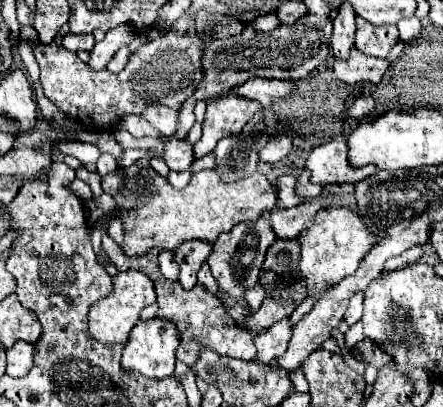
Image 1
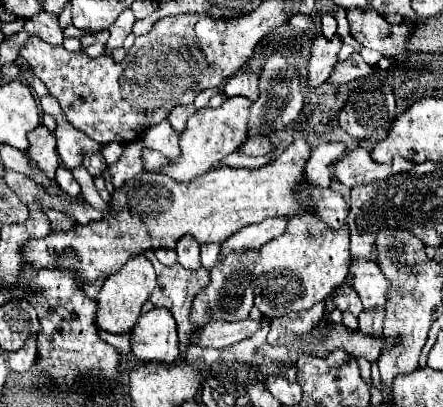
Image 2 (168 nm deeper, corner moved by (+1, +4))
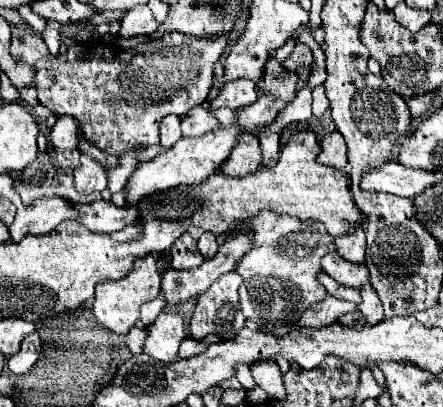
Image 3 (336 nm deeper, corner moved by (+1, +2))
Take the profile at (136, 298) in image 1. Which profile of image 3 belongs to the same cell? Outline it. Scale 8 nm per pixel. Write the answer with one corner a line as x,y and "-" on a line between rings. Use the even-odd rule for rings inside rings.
145,255
139,257
135,263
135,269
119,281
101,281
95,289
95,303
93,303
93,313
99,323
103,323
107,329
111,329
117,335
129,333
129,329
135,325
139,319
139,309
143,303
155,299
159,295
159,283
161,275
157,269
157,259
155,255

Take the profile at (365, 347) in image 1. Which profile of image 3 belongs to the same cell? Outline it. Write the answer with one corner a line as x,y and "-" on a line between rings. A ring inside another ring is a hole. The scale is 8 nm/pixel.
361,285
361,305
359,305
359,311
365,315
367,319
367,325
377,325
379,321
383,321
383,305
375,293
375,289
371,285

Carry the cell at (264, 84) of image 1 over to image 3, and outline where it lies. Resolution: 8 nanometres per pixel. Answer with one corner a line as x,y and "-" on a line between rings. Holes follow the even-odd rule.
233,81
231,85
225,85
223,91
211,101
209,111
215,111
219,107
229,107
231,111
239,111
245,105
251,105
257,101
257,91
253,81

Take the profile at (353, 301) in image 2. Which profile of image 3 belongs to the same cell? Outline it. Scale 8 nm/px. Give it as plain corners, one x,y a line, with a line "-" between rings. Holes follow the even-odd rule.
323,271
317,273
317,279
319,279
319,283
325,287
325,291
327,291
329,295
359,305
359,301
361,301
361,297
359,297
359,289
349,287
349,285
341,285
341,283
337,283
335,279
331,279
331,277
329,277
327,273
323,273

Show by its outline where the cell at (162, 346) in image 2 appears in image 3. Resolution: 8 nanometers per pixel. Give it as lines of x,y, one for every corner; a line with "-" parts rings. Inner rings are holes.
161,311
157,321
147,329
147,341
143,351
157,361
171,363
177,361
177,351
181,341
187,337
185,319
175,311

